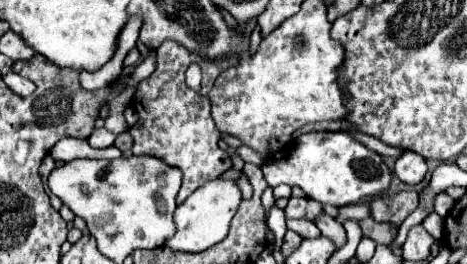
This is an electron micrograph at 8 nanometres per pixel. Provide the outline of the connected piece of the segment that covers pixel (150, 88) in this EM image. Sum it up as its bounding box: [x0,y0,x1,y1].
[128,41,236,203]

